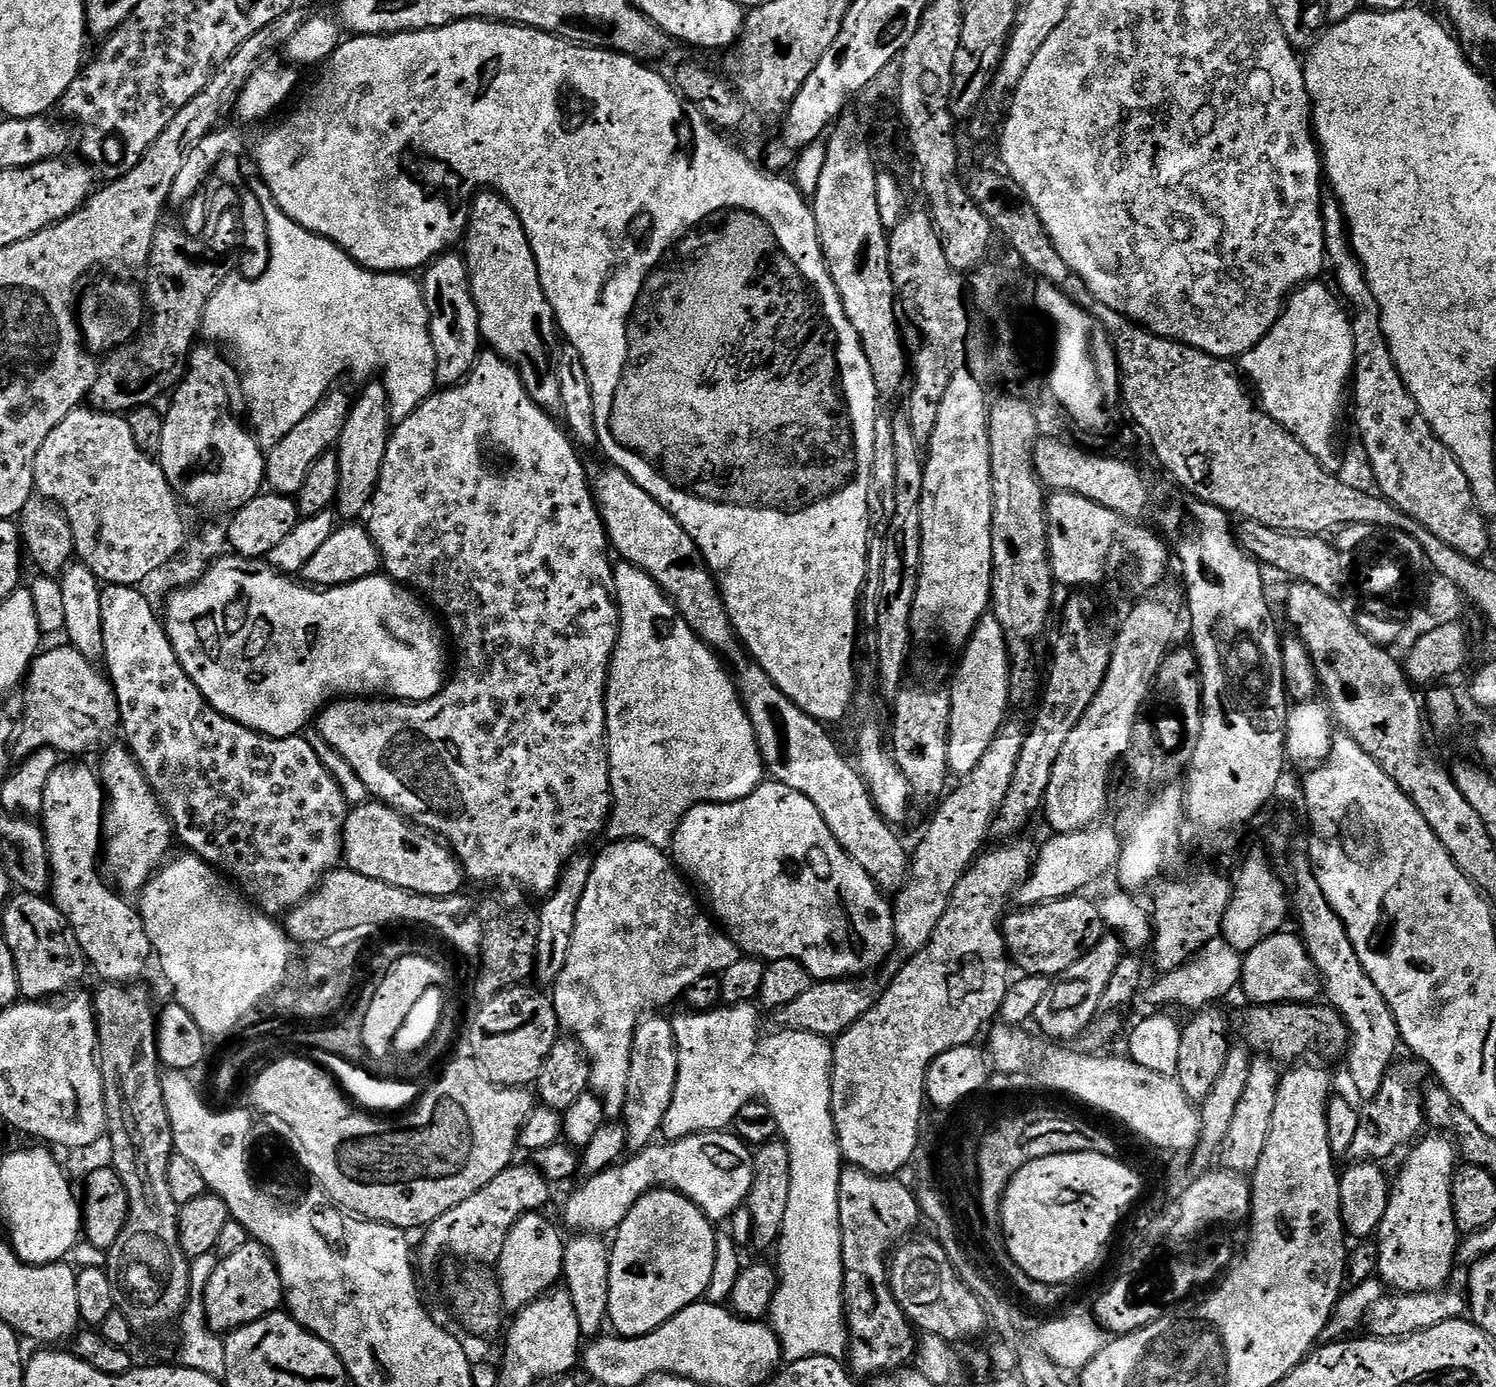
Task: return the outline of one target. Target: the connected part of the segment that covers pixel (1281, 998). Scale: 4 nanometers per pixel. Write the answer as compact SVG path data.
M1281 930L1267 936L1243 957L1240 983L1242 991L1256 1006L1287 1004L1289 1002L1312 1002L1321 995L1320 970L1316 968L1310 953L1304 948L1303 939L1295 931Z

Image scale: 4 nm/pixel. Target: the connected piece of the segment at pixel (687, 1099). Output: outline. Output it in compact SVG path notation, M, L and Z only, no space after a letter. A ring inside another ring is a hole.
M755 1003L729 1004L711 1012L684 1010L681 1016L671 1017L678 1050L678 1082L660 1130L668 1142L692 1136L695 1132L718 1132L731 1125L742 1102L763 1100L770 1114L774 1114L779 1135L790 1150L792 1163L790 1202L786 1206L786 1222L782 1222L778 1241L780 1264L770 1325L780 1338L785 1361L811 1356L840 1358L848 1351L848 1325L844 1318L844 1259L838 1214L842 1157L832 1117L833 1041L827 1036L791 1030L776 1030L780 1032L760 1040L760 1016L756 1008Z

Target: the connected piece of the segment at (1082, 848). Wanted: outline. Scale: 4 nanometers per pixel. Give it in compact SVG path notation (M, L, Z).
M1104 822L1083 828L1080 832L1065 832L1051 838L1053 840L1039 845L1031 872L1014 893L1015 899L1021 900L1019 902L1021 905L1045 904L1051 900L1061 900L1067 896L1083 893L1088 890L1084 888L1090 887L1095 880L1102 879L1107 872L1111 873L1120 858L1121 833L1107 828Z

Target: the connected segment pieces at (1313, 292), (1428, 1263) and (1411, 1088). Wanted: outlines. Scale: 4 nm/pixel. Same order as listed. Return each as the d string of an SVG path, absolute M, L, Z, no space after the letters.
M1309 282L1297 288L1288 297L1278 322L1266 338L1239 357L1238 364L1243 375L1256 383L1264 411L1298 438L1327 472L1335 473L1340 464L1336 453L1340 407L1346 404L1356 355L1351 315L1341 297L1320 283Z
M1425 1135L1411 1145L1412 1153L1405 1158L1396 1180L1394 1176L1386 1214L1382 1214L1380 1223L1378 1276L1389 1289L1400 1294L1440 1292L1452 1276L1452 1267L1458 1264L1462 1233L1456 1226L1452 1201L1452 1180L1456 1177L1458 1167L1458 1148L1447 1135L1432 1135L1436 1136Z
M1393 1067L1382 1082L1382 1090L1360 1108L1358 1131L1354 1133L1348 1156L1356 1162L1384 1162L1403 1144L1411 1145L1421 1135L1420 1127L1425 1124L1424 1098L1421 1089L1416 1089L1415 1074L1408 1068Z

